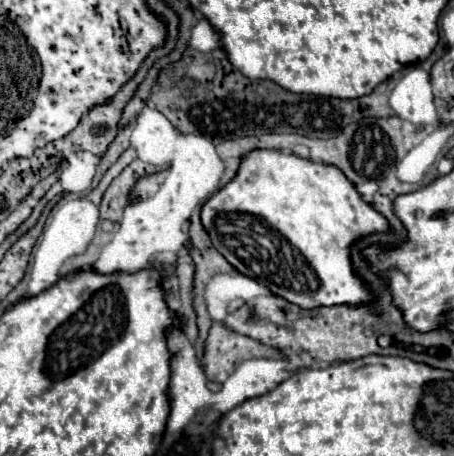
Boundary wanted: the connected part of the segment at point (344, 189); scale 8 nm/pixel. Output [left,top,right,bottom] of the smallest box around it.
[201,150,391,310]

